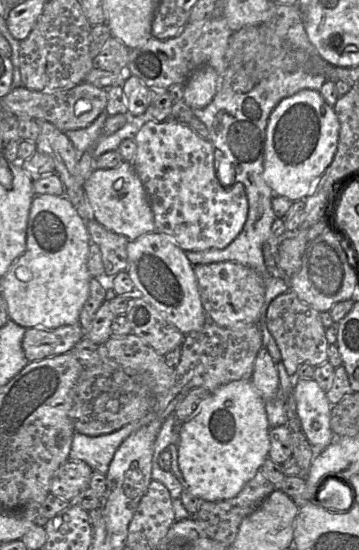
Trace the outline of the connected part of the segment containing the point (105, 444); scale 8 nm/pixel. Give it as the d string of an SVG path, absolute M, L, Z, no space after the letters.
M150 411L142 418L123 426L119 430L99 436L87 436L75 432L69 460L83 461L93 471L106 475L114 453L122 442L141 427L147 426L156 417L156 413Z

